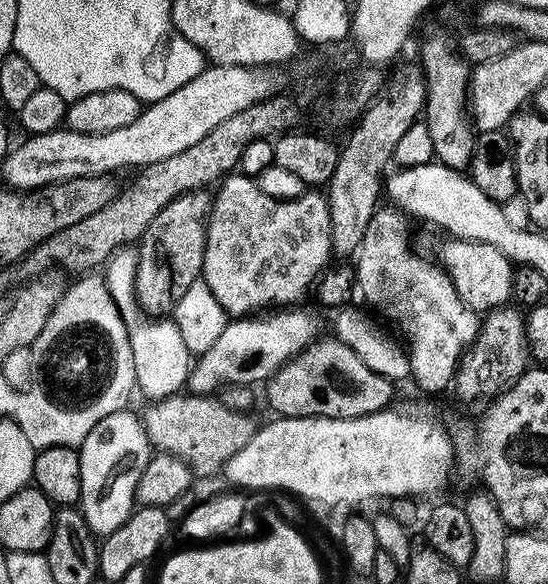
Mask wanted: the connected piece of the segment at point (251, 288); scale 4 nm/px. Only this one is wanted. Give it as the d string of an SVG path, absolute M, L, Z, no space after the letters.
M232 174L223 177L218 185L219 193L215 192L210 211L206 218L207 237L205 238L204 264L201 279L212 291L213 297L224 308L228 317L247 318L252 314L262 313L264 310L275 310L280 306L295 306L298 300L303 300L312 291L313 285L318 281L324 268L332 263L331 251L331 219L329 218L329 202L326 195L319 190L304 190L294 200L282 200L281 197L270 197L261 190L258 179L242 174Z

